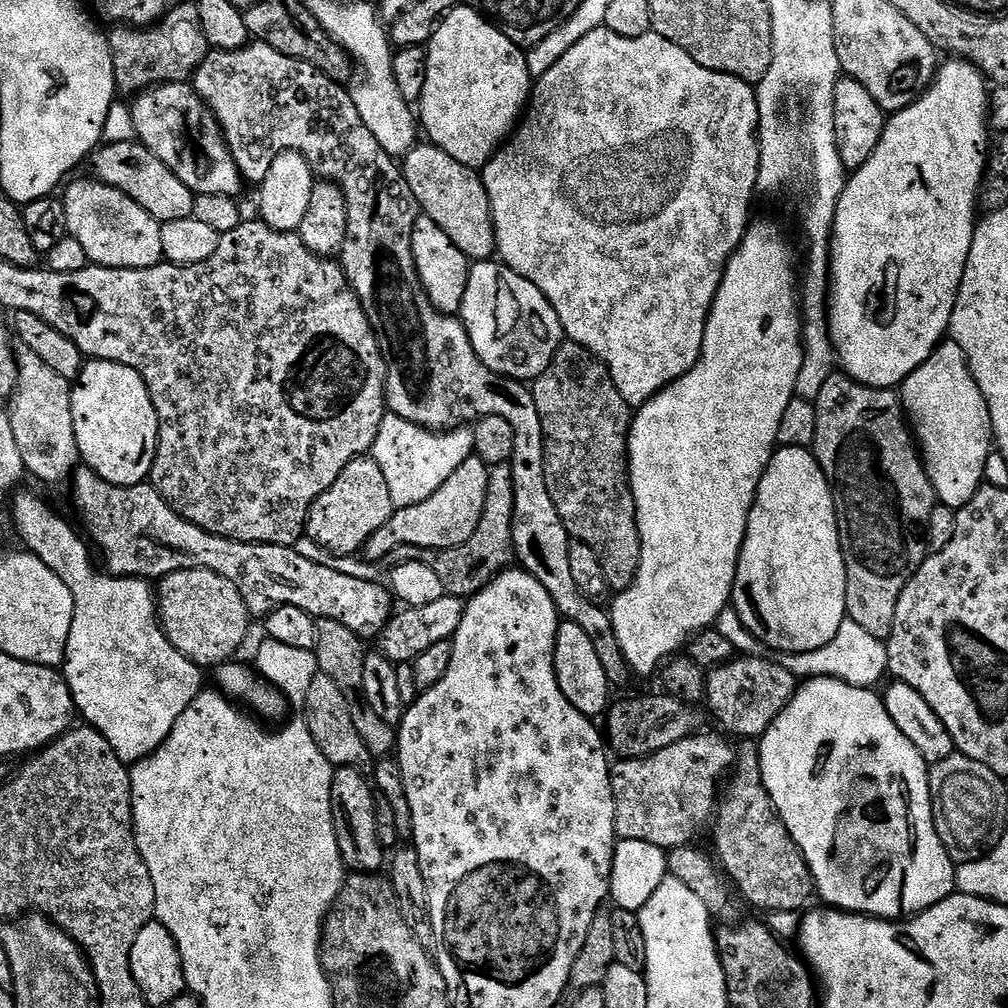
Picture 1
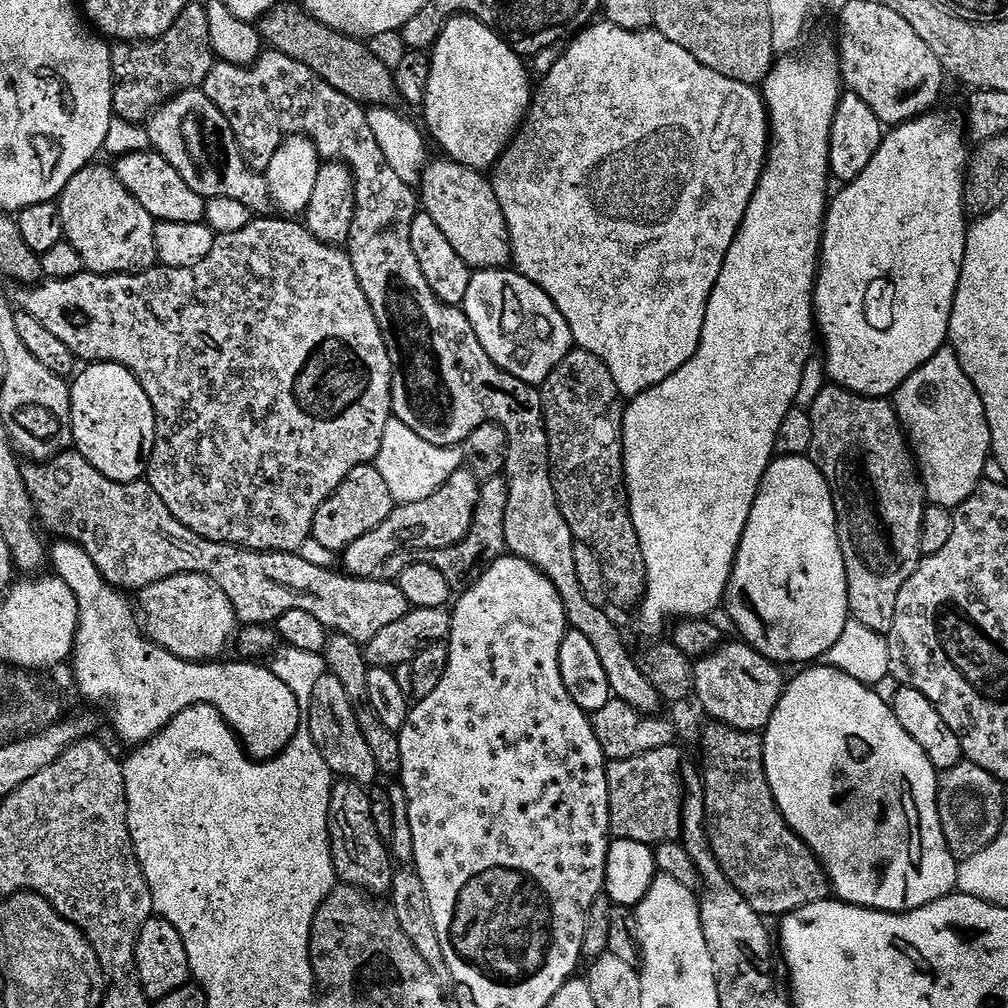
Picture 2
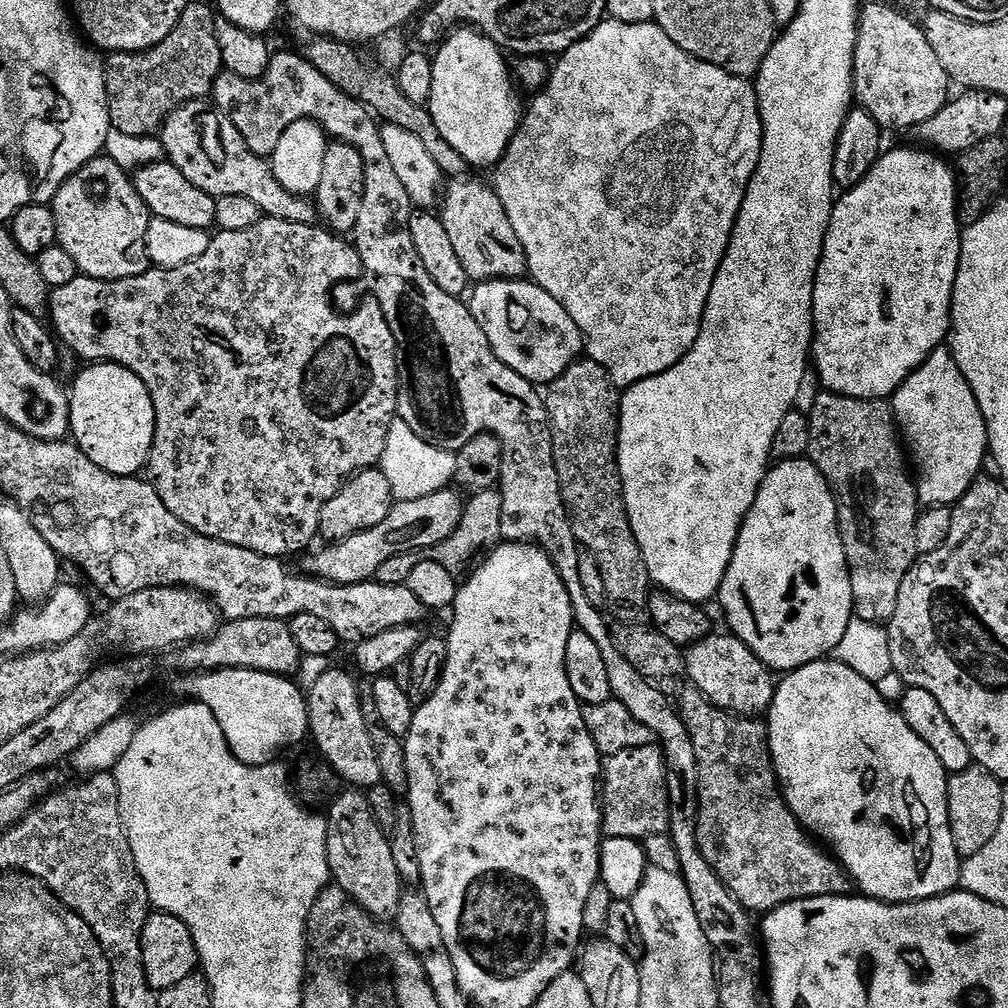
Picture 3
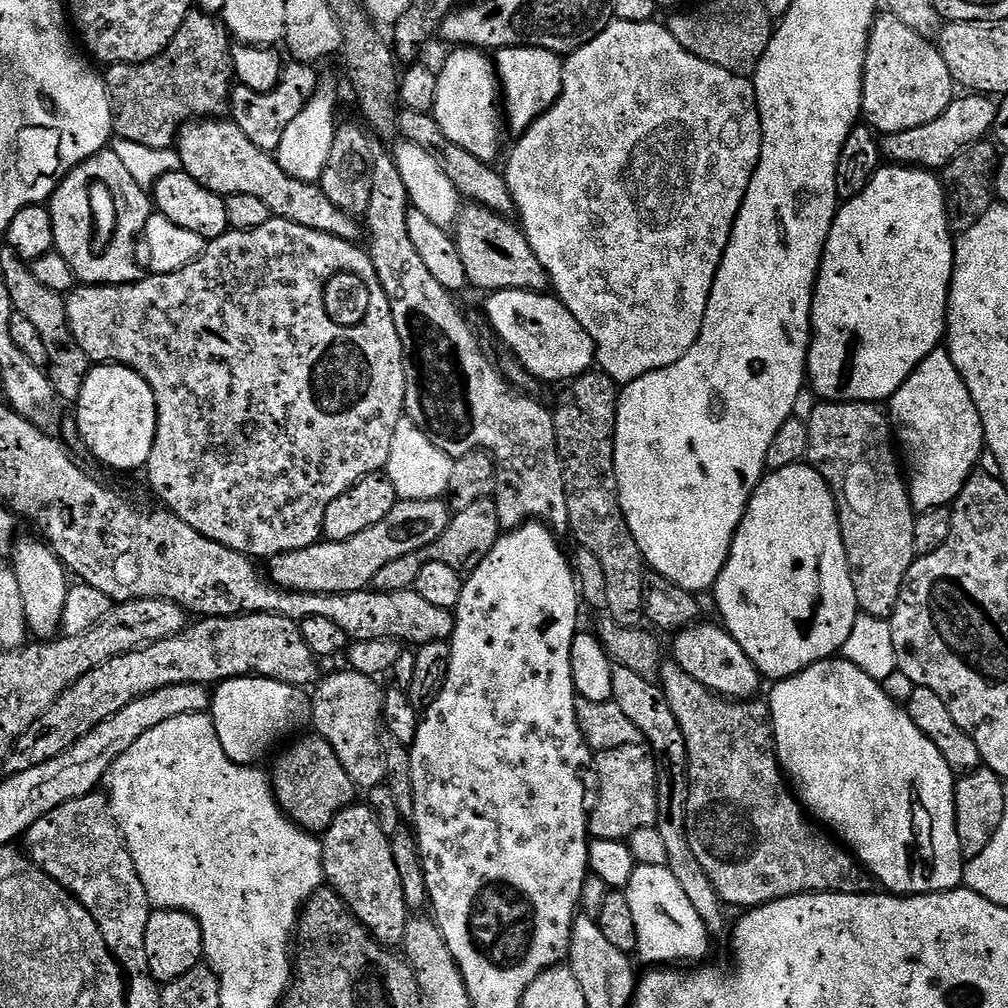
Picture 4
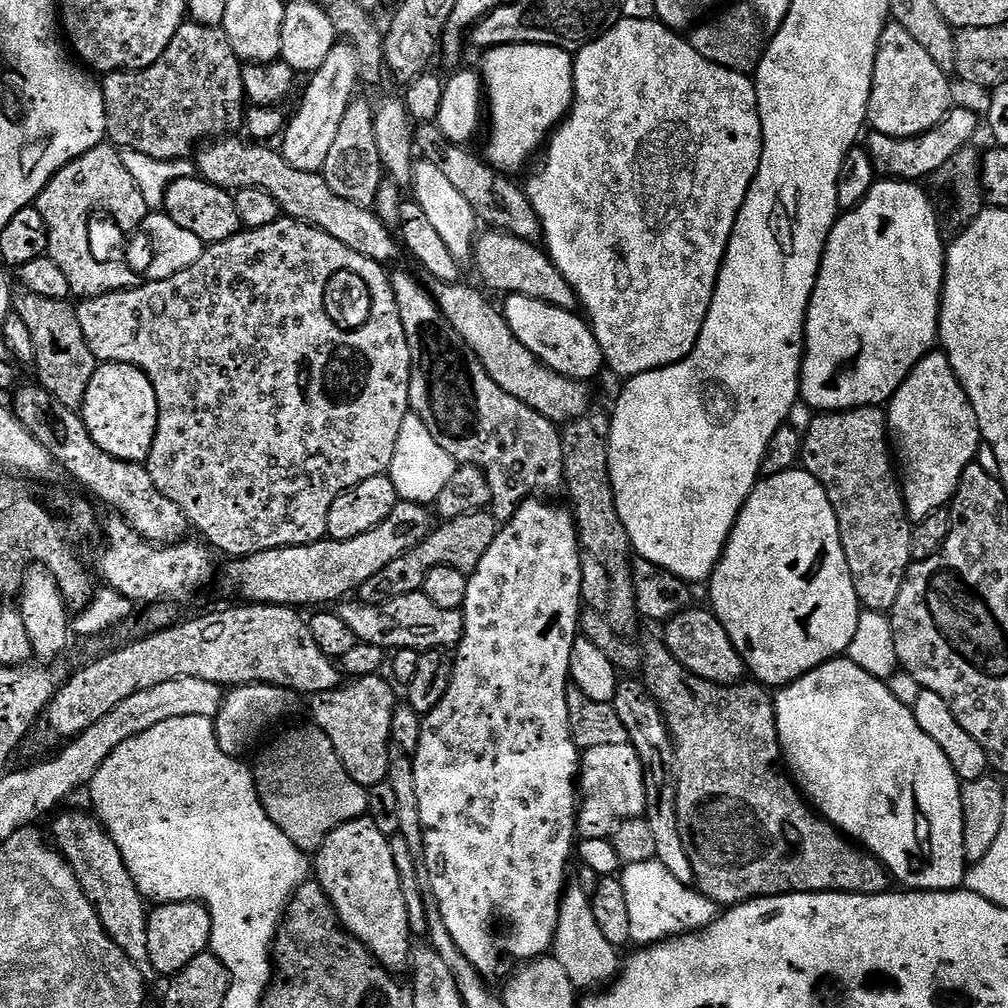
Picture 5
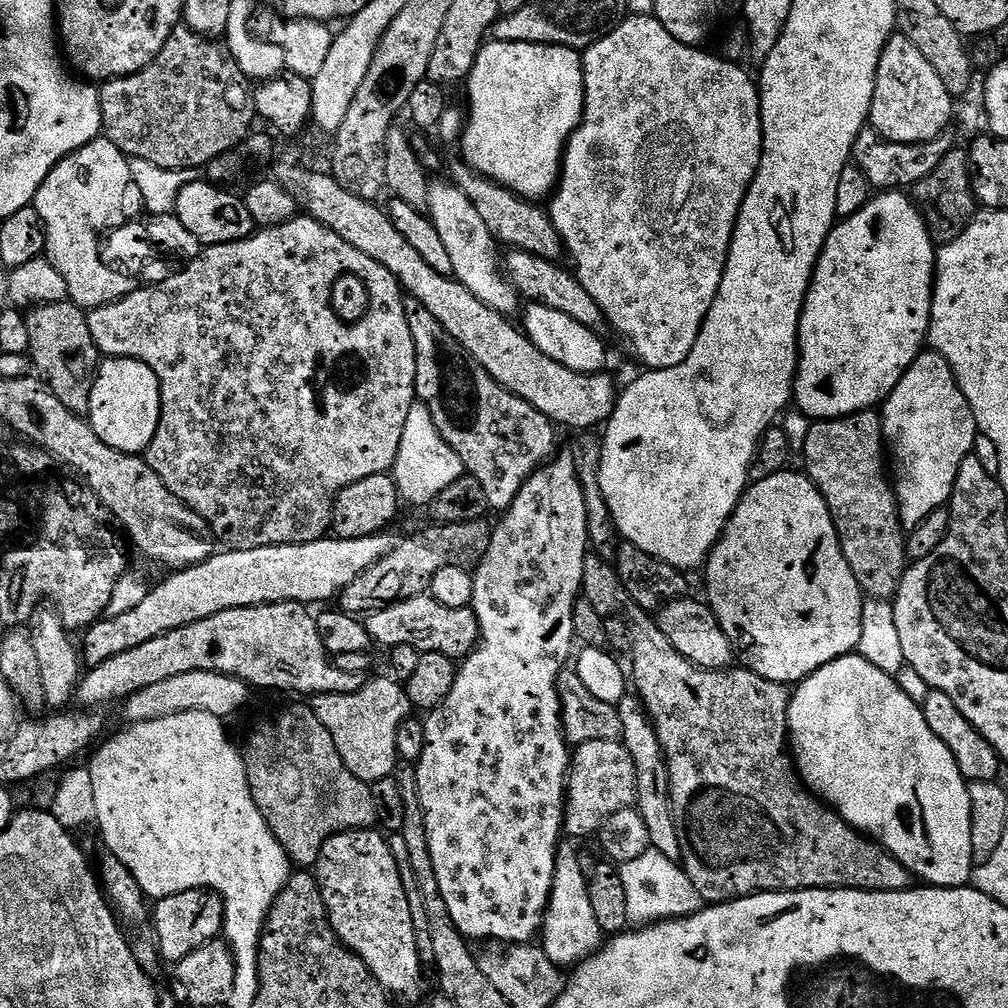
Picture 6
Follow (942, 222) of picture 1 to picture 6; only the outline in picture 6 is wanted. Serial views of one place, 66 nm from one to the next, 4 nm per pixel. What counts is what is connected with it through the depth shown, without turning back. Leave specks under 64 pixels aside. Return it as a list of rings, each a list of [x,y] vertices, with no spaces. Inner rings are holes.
[[[884,190],[873,195],[862,210],[853,216],[845,216],[833,227],[826,238],[824,248],[812,275],[812,284],[804,299],[804,309],[800,315],[800,363],[796,365],[796,381],[792,383],[794,404],[799,411],[811,416],[813,421],[833,420],[839,416],[849,416],[855,412],[866,412],[883,405],[884,400],[898,386],[902,374],[925,351],[932,313],[932,285],[936,282],[936,254],[938,248],[928,232],[924,216],[916,207],[911,195],[900,190]]]

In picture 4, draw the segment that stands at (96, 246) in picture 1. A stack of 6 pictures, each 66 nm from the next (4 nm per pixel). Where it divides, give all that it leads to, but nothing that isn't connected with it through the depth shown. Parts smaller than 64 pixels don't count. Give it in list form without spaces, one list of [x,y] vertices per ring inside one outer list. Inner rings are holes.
[[[105,150],[103,152],[99,152],[98,154],[94,154],[90,157],[89,160],[83,160],[80,165],[76,168],[71,168],[69,172],[66,174],[66,178],[62,180],[58,187],[54,190],[54,194],[52,195],[52,199],[47,201],[46,204],[48,213],[50,214],[50,218],[54,222],[54,242],[56,243],[55,252],[58,254],[62,254],[62,258],[66,258],[66,263],[70,265],[70,270],[74,270],[74,274],[76,275],[77,281],[81,285],[87,286],[90,284],[135,284],[136,281],[144,279],[146,272],[145,269],[142,267],[140,269],[140,264],[136,261],[136,244],[138,248],[138,241],[143,237],[144,234],[144,227],[146,226],[146,222],[149,218],[152,217],[154,214],[154,204],[153,201],[150,199],[149,193],[144,189],[142,186],[138,186],[138,182],[134,182],[134,178],[132,175],[127,172],[126,165],[121,162],[118,158],[118,154],[114,154],[110,150]],[[92,184],[101,184],[102,187],[108,191],[108,196],[112,199],[112,212],[116,215],[116,220],[120,223],[120,233],[117,234],[116,240],[112,240],[109,242],[108,245],[104,248],[104,253],[101,254],[98,249],[92,248],[92,223],[96,220],[96,212],[92,209]]]

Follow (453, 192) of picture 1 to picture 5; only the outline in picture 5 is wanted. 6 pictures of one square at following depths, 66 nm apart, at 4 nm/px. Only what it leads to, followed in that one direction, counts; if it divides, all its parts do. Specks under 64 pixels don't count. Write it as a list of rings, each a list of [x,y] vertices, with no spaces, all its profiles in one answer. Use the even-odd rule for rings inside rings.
[[[481,231],[476,237],[476,247],[472,250],[472,260],[476,264],[477,274],[480,275],[479,283],[485,289],[493,288],[496,292],[504,292],[503,294],[529,296],[550,306],[575,309],[578,304],[575,290],[568,285],[566,278],[562,278],[558,266],[554,266],[547,251],[536,247],[531,240],[514,238],[505,232]]]

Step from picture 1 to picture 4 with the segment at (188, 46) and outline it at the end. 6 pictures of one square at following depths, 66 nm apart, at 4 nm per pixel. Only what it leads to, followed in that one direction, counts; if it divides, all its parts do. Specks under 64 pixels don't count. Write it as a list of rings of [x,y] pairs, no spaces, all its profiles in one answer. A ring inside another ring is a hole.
[[[199,10],[188,13],[178,34],[153,60],[141,64],[114,64],[107,69],[108,96],[112,99],[112,130],[119,139],[138,142],[154,150],[171,148],[177,143],[180,129],[201,118],[220,118],[229,111],[234,87],[232,75],[233,41],[215,15]]]

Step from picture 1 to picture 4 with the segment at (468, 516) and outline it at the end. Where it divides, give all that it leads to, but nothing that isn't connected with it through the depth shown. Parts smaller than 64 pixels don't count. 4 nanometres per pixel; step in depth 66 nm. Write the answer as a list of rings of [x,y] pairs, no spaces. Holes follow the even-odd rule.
[[[397,499],[395,506],[370,530],[362,530],[362,534],[354,534],[354,538],[346,538],[342,542],[324,540],[306,546],[302,550],[294,550],[286,554],[278,554],[267,561],[267,575],[273,584],[285,588],[288,592],[309,592],[310,594],[346,594],[347,592],[362,592],[371,585],[374,574],[382,570],[394,558],[406,558],[406,554],[414,554],[427,544],[438,542],[446,530],[450,519],[450,509],[443,499],[439,500],[402,500]]]

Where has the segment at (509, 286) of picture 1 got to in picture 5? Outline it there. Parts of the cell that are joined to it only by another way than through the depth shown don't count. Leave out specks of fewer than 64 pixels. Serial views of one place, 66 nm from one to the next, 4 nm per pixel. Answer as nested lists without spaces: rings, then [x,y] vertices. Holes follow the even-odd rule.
[[[509,295],[502,311],[514,338],[530,350],[550,370],[562,374],[571,380],[592,382],[601,371],[605,371],[604,355],[598,346],[598,338],[594,338],[592,328],[587,319],[575,311],[550,306],[546,302],[538,302],[529,296]],[[577,314],[577,316],[575,316]]]

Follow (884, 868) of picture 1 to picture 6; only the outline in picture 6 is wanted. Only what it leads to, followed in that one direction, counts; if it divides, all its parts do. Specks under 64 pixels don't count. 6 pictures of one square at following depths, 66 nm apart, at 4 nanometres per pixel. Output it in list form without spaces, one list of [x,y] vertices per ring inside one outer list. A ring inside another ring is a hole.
[[[849,654],[822,666],[795,685],[791,693],[788,701],[788,739],[796,771],[799,772],[800,779],[804,781],[809,792],[816,799],[824,801],[829,808],[834,809],[849,826],[857,828],[865,836],[875,840],[891,856],[898,858],[898,862],[906,866],[909,877],[916,879],[917,876],[920,879],[917,881],[933,888],[962,888],[971,881],[974,865],[970,850],[969,781],[965,780],[964,775],[958,770],[958,762],[954,754],[950,754],[946,742],[942,742],[942,738],[938,738],[938,734],[934,734],[934,730],[926,726],[923,707],[916,704],[915,700],[902,690],[893,673],[878,670],[878,666],[870,666],[870,662],[866,662],[866,658],[862,658],[859,654]]]

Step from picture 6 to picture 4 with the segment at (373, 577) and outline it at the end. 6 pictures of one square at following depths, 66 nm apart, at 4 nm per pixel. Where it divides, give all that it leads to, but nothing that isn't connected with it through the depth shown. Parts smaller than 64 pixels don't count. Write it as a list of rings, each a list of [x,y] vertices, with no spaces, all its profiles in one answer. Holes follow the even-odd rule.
[[[489,498],[482,502],[474,502],[474,506],[466,506],[466,510],[455,513],[449,519],[446,530],[438,542],[427,544],[422,550],[414,554],[406,554],[406,558],[394,558],[378,574],[374,574],[371,587],[377,592],[406,592],[415,585],[418,578],[418,570],[426,566],[430,561],[446,562],[446,566],[454,566],[461,574],[470,574],[490,554],[497,540],[502,535],[502,529],[498,522],[498,510],[495,499]]]

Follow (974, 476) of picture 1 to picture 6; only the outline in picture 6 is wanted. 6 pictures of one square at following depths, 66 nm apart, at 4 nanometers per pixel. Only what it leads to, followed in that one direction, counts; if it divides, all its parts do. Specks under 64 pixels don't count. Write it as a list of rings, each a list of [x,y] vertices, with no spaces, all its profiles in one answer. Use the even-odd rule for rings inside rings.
[[[925,350],[884,400],[882,423],[900,520],[911,530],[951,500],[958,466],[974,452],[978,433],[974,410],[970,410],[950,362],[934,350]]]

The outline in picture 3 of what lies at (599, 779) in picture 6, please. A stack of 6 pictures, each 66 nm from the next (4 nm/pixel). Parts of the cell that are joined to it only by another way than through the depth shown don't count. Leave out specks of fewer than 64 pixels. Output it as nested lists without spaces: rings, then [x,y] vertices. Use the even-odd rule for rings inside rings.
[[[655,743],[642,746],[638,750],[622,750],[622,754],[607,757],[602,764],[602,832],[605,837],[628,838],[644,841],[648,836],[662,836],[668,831],[670,822],[670,806],[668,805],[668,770],[664,766],[664,754]]]

